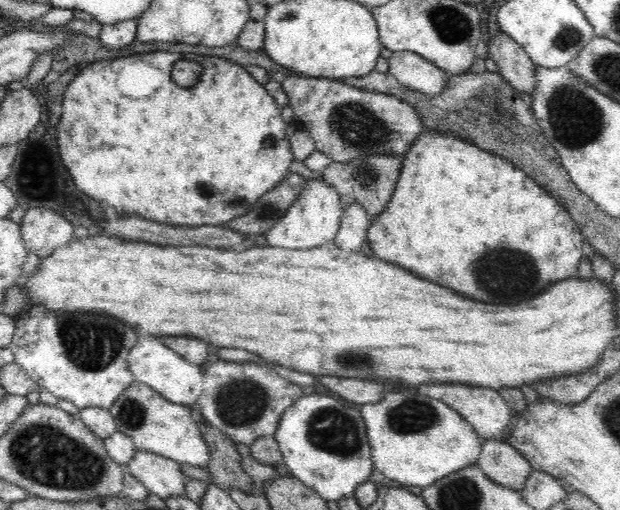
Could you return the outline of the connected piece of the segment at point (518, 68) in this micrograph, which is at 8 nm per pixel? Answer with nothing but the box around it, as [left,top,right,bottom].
[487,31,537,96]

